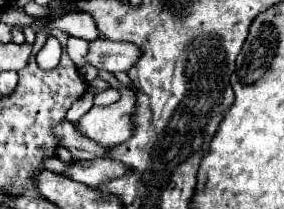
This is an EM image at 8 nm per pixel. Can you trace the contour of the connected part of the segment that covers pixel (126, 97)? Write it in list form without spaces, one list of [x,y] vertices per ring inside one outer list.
[[[99,71],[99,77],[109,81],[111,87],[119,89],[121,99],[107,107],[91,107],[75,125],[81,131],[81,135],[97,141],[103,147],[113,147],[127,141],[129,135],[133,133],[131,117],[133,117],[135,99],[133,91],[125,85],[119,85],[111,73]]]

